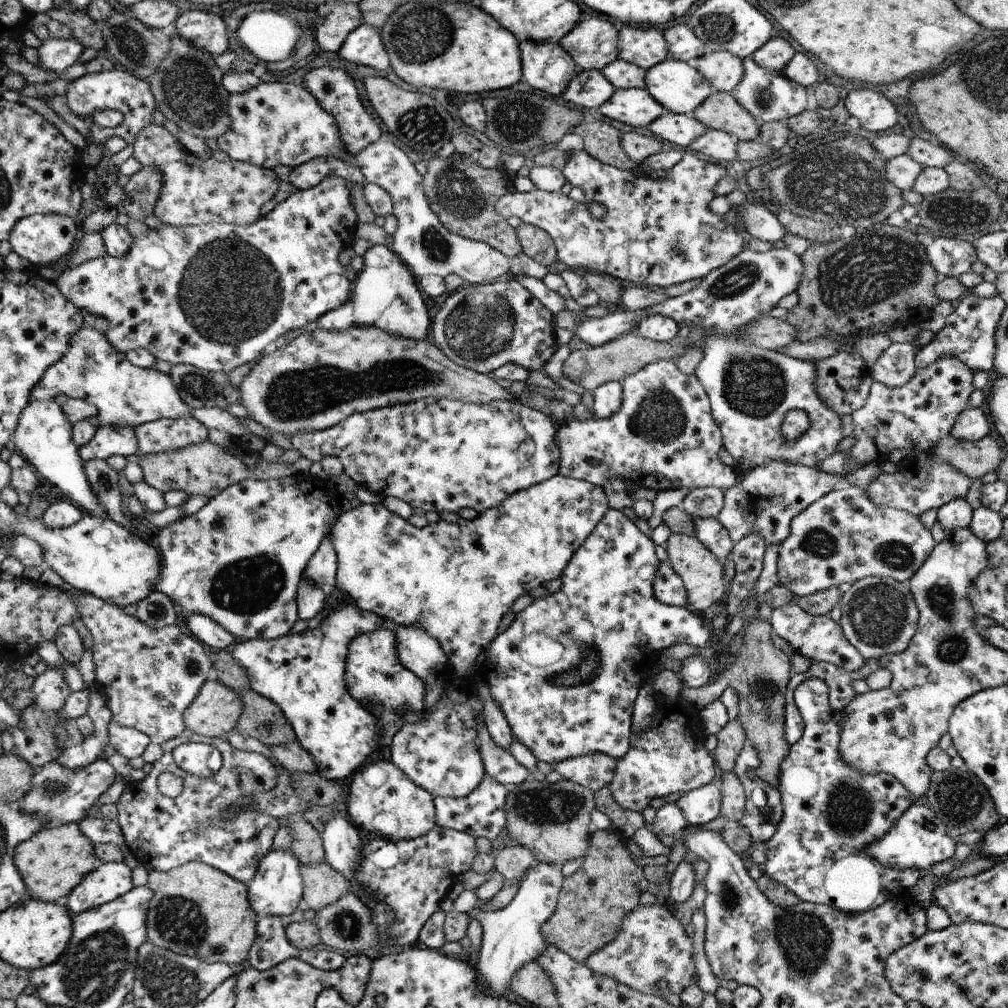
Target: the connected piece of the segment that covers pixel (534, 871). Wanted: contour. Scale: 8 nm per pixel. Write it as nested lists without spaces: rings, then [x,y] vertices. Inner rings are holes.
[[[542,863],[530,868],[520,880],[520,889],[514,899],[506,908],[496,911],[472,908],[469,912],[471,920],[477,920],[482,925],[482,946],[479,951],[478,962],[474,970],[478,972],[478,986],[480,990],[490,990],[492,996],[511,997],[512,979],[518,970],[534,962],[546,946],[550,944],[542,936],[542,924],[546,924],[558,908],[561,888],[564,886],[565,877],[560,868]]]

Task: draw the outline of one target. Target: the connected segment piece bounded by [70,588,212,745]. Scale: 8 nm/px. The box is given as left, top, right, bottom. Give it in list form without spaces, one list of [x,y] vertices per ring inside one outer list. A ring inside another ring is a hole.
[[[71,588],[70,594],[74,595],[78,614],[92,636],[91,650],[96,668],[94,681],[98,692],[105,698],[107,708],[112,710],[114,722],[137,729],[158,745],[181,735],[186,729],[185,712],[201,693],[212,666],[212,660],[204,652],[204,646],[196,638],[182,634],[174,624],[164,628],[150,628],[136,616],[126,614],[120,606],[105,602],[88,592]]]

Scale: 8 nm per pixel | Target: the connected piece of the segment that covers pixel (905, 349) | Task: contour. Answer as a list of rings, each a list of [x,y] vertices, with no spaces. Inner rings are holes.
[[[893,343],[870,370],[871,379],[889,388],[904,386],[916,372],[915,354],[908,343]]]

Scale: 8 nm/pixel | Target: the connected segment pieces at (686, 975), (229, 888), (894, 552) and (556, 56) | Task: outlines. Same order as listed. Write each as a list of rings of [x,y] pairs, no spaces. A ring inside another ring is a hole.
[[[658,903],[634,908],[634,912],[630,912],[626,920],[622,920],[618,938],[606,944],[602,950],[595,951],[585,964],[592,968],[594,974],[610,976],[612,980],[618,980],[620,984],[626,984],[634,990],[660,997],[662,986],[680,995],[684,988],[696,982],[692,940],[686,936],[680,920],[670,912],[670,906],[666,908]]]
[[[196,861],[172,868],[170,872],[152,870],[148,874],[146,886],[154,890],[154,898],[149,903],[149,919],[146,920],[152,944],[208,963],[242,964],[249,959],[250,948],[258,938],[259,919],[250,904],[249,886],[244,882],[234,880],[220,869]]]
[[[856,485],[834,488],[791,521],[790,534],[778,547],[777,570],[781,586],[796,596],[804,597],[870,576],[892,578],[900,583],[912,579],[936,546],[931,530],[924,526],[921,516],[874,504],[866,489]]]
[[[520,42],[523,81],[534,91],[561,96],[580,68],[558,42]]]

